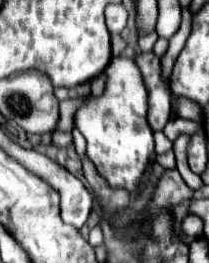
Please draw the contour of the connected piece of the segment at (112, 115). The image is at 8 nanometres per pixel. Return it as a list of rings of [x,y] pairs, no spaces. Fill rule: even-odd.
[[[113,57],[107,69],[107,85],[103,95],[91,97],[75,113],[75,123],[87,139],[87,157],[111,189],[121,187],[127,193],[135,193],[139,187],[139,177],[151,163],[155,145],[153,131],[147,121],[147,98],[148,93],[137,63],[133,59]]]

